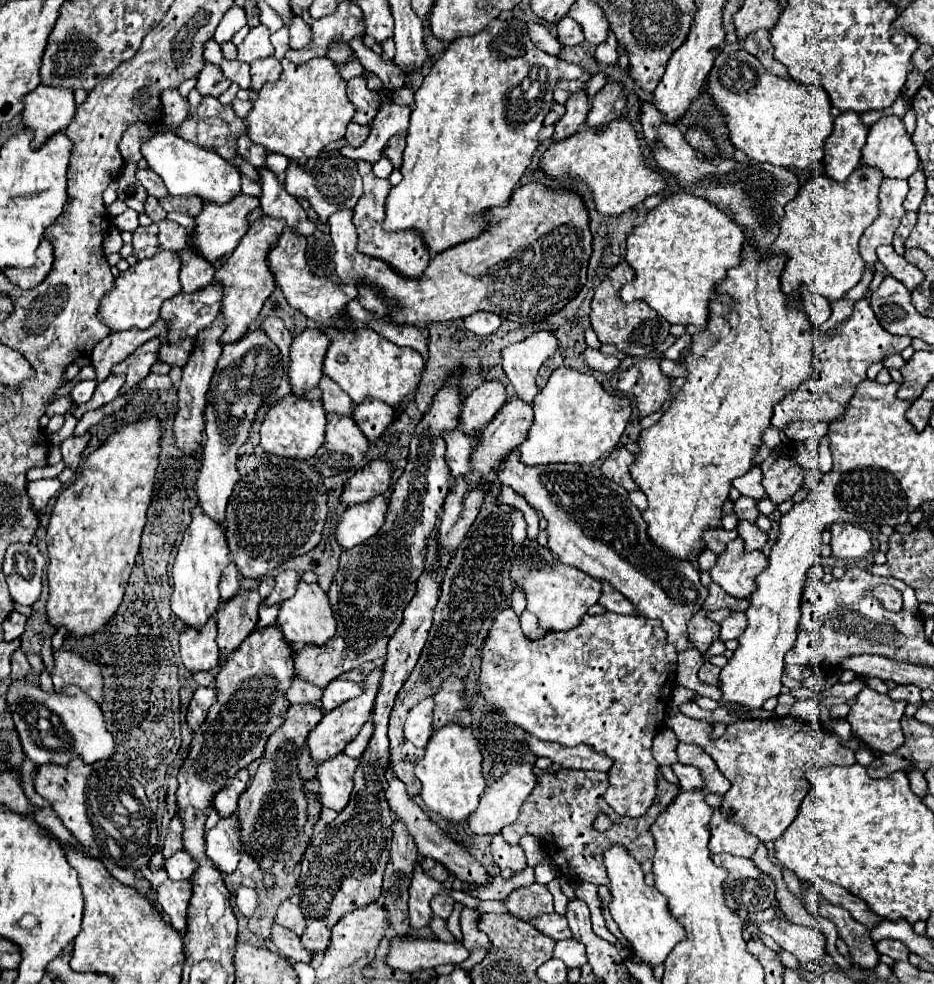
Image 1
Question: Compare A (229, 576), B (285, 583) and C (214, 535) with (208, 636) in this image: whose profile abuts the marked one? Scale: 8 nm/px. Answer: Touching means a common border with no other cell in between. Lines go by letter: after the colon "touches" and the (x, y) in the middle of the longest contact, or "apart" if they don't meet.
A: apart
B: apart
C: touches (200, 626)

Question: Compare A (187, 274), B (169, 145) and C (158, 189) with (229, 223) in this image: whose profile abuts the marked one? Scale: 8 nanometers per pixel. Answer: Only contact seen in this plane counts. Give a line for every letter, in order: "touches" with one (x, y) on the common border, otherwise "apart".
A: touches (197, 255)
B: touches (222, 204)
C: apart

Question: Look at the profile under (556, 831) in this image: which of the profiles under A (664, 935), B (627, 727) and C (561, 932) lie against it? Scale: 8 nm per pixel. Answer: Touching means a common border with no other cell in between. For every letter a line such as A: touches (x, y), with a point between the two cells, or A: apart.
A: touches (625, 850)
B: touches (624, 814)
C: apart

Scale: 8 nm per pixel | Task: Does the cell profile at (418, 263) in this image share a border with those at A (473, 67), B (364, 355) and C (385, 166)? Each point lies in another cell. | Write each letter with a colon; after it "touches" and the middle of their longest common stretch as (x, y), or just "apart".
A: touches (402, 229)
B: apart
C: touches (376, 173)

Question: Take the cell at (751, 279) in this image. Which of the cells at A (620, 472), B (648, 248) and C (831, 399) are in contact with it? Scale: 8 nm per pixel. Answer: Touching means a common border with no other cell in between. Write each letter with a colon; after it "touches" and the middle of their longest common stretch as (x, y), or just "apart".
A: touches (631, 475)
B: touches (723, 292)
C: touches (799, 385)

